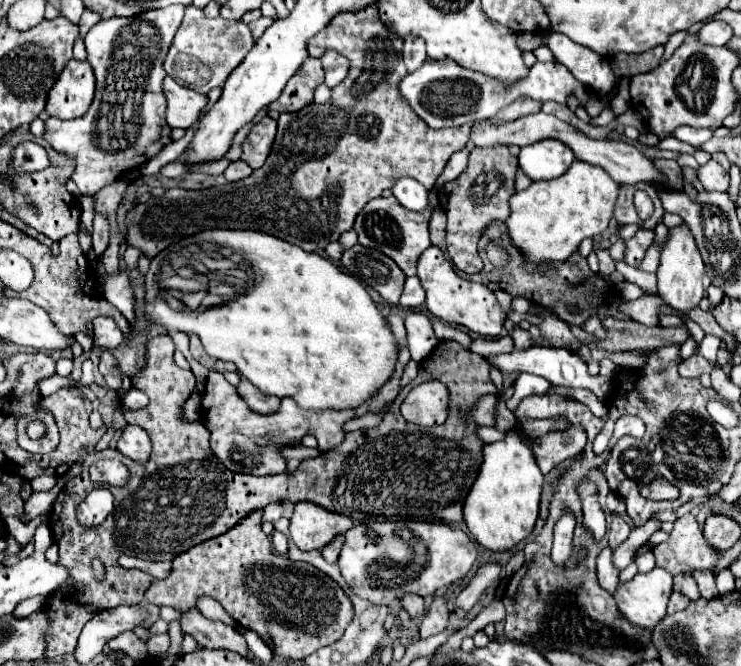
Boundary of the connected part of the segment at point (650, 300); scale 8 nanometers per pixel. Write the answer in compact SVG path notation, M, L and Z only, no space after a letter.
M641 296L637 300L623 300L621 298L621 312L645 326L655 326L657 324L657 308L661 304L663 302L657 296Z

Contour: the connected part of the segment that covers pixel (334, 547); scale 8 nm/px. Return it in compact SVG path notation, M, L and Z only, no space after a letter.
M339 534L339 536L335 536L323 550L321 550L321 554L323 554L323 558L327 560L327 562L337 562L337 558L339 558L339 550L341 550L341 542L343 542L343 536Z

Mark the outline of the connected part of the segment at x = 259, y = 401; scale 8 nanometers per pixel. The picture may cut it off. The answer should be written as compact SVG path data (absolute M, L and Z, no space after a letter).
M241 378L241 384L237 386L239 394L245 398L247 406L257 412L257 414L273 414L279 410L279 404L281 404L281 398L277 396L267 396L263 392L259 392L249 380Z

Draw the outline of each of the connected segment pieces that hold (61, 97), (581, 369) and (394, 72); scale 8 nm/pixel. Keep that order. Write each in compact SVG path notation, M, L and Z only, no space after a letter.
M71 60L69 66L57 78L57 86L49 92L47 112L53 118L71 120L81 118L93 102L95 94L95 72L87 62Z
M531 346L527 350L515 350L509 354L499 354L493 358L487 358L491 364L495 364L501 372L529 372L543 376L549 380L553 386L565 386L565 388L587 388L591 390L597 398L609 398L609 390L613 390L613 378L605 376L589 376L587 364L577 356L573 350L567 348L551 348L551 346Z
M367 6L353 14L341 14L333 18L333 26L309 40L309 54L317 56L325 50L337 50L349 60L347 78L333 88L333 96L327 104L309 104L299 112L285 112L279 116L277 136L273 150L259 170L239 182L225 186L213 186L207 190L171 188L163 196L153 196L143 204L135 204L127 216L127 246L135 246L143 256L153 258L169 244L179 242L189 234L197 234L207 228L237 228L237 230L261 230L301 246L307 252L323 254L329 242L353 228L353 220L359 210L373 198L381 196L385 188L391 188L399 178L409 176L421 182L427 190L443 172L451 154L461 150L469 140L471 124L459 128L435 130L429 128L401 96L399 82L407 76L407 68L401 58L401 38L393 38L389 30L377 18L377 8Z

